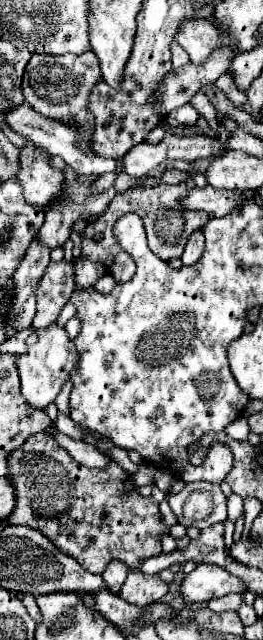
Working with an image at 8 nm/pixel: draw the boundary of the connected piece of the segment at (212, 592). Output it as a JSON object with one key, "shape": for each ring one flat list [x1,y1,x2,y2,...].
{"shape":[[199,564,181,584,181,594,191,604,203,604,211,598,221,598,227,594,243,594,245,590,247,586,241,578,211,564]]}

